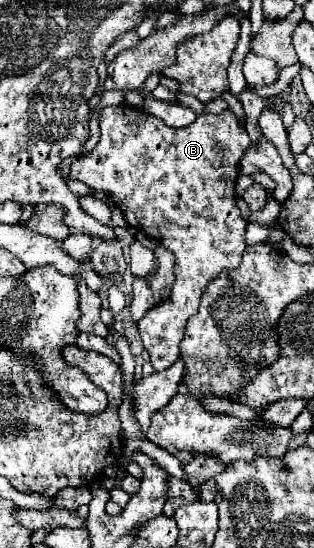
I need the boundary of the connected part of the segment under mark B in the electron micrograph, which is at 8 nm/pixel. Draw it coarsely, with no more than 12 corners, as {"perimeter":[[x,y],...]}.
{"perimeter":[[102,108],[72,180],[176,256],[138,326],[180,358],[206,284],[242,260],[250,138],[230,110],[186,128]]}

